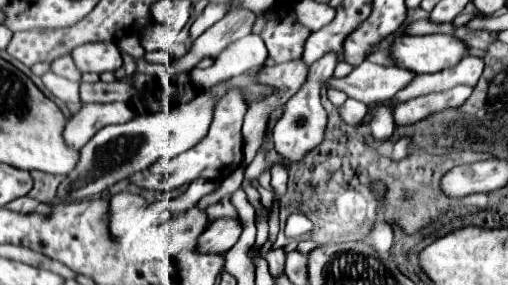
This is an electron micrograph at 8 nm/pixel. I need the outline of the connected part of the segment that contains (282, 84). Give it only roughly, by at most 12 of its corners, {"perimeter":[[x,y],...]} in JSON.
{"perimeter":[[296,61],[264,67],[262,85],[276,87],[282,105],[306,83],[308,65]]}

